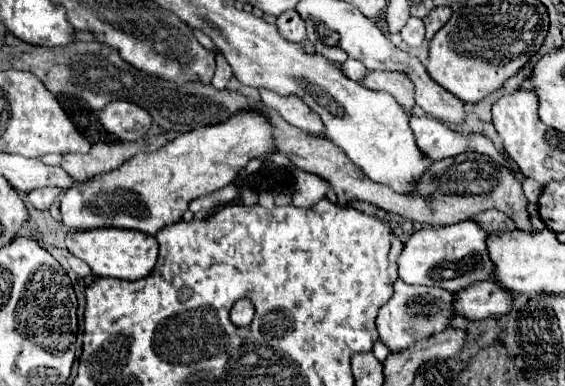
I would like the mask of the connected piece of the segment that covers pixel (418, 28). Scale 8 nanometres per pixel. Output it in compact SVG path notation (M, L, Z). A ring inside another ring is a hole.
M410 17L410 19L406 21L406 25L402 27L400 35L402 35L402 39L406 41L406 45L410 45L410 47L420 47L422 41L424 41L424 23L422 23L422 19Z

